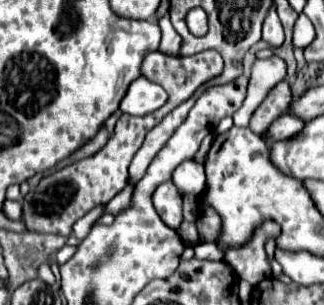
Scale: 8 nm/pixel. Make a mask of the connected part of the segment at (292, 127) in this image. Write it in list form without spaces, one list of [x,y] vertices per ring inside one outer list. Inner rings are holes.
[[[282,113],[268,129],[268,135],[264,137],[266,141],[280,141],[280,139],[288,139],[288,137],[294,137],[298,135],[302,129],[304,129],[304,121],[298,119],[296,115],[292,113]]]

